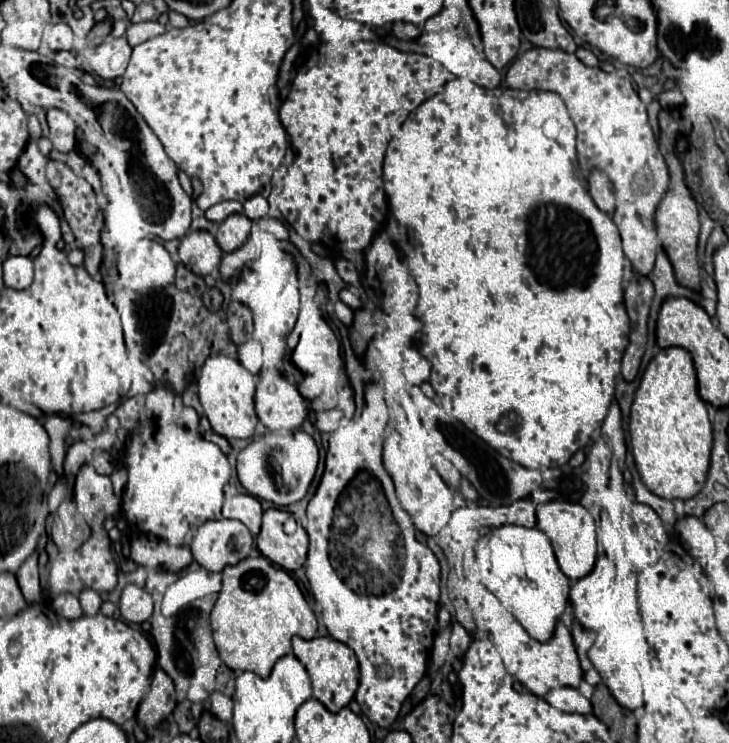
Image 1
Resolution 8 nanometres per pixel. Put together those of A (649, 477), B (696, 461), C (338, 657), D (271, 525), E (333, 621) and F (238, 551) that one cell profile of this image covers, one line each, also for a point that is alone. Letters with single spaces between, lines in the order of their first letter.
A B
C
D
E
F

